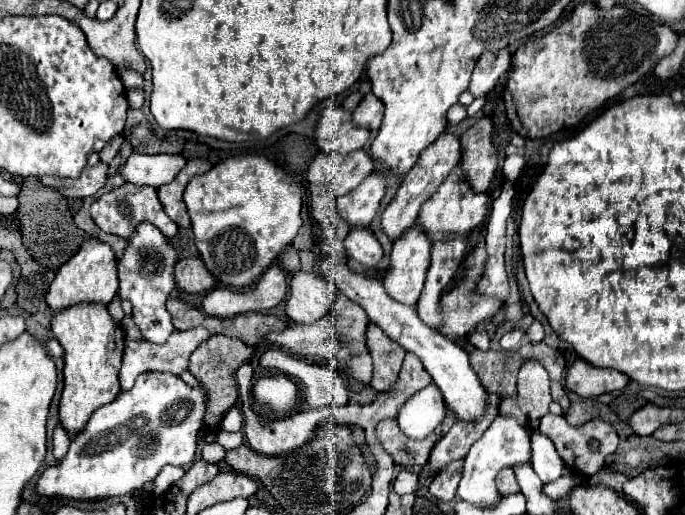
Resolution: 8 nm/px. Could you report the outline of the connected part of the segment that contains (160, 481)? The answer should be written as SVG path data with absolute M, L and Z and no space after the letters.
M163 466L161 474L153 480L153 494L167 492L183 474L185 474L185 470L179 466Z

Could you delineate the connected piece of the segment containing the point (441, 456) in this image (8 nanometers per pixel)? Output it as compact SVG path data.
M491 414L485 420L479 420L479 424L461 424L461 420L457 420L455 426L447 432L447 436L437 442L437 446L429 456L427 468L431 470L431 476L437 476L443 468L447 468L457 460L463 460L469 448L489 428L489 424L491 424Z

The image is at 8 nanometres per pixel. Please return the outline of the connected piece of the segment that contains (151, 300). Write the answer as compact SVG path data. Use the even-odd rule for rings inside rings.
M141 222L133 236L125 240L123 256L117 260L119 276L119 296L133 304L133 322L141 330L143 338L153 344L163 344L173 332L173 318L167 312L167 300L173 290L177 290L175 264L179 260L179 250L171 246L171 240L163 236L151 222Z

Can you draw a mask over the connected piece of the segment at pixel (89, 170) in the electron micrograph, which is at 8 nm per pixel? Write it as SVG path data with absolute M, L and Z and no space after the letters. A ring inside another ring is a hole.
M99 162L95 166L87 166L85 172L79 178L55 178L55 176L43 176L41 182L45 186L57 188L65 198L87 198L95 196L97 190L101 190L107 182L107 170L109 166Z

